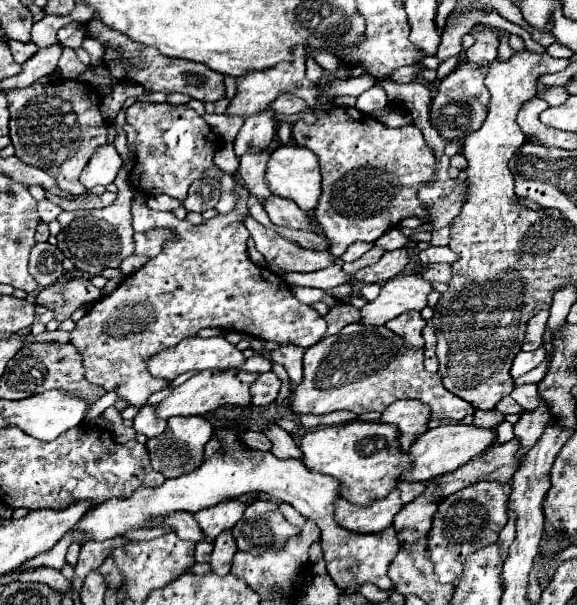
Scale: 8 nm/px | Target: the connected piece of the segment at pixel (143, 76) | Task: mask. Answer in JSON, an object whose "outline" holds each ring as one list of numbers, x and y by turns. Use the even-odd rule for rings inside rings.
{"outline":[[93,18,87,26,87,36,97,38,99,42,103,42,105,46,105,56,103,62,107,64,109,72,113,78,117,80,125,80,129,78,131,82,137,82,141,86,145,86,145,90,153,90,153,92,165,92,165,94,187,94,195,100,201,102,219,102,225,98,225,90,223,90,223,80,225,76,221,72,213,72,207,66,201,66,199,62,189,62,189,60,177,60,177,58,169,58,165,54,161,54,157,48,149,48,145,44,133,42,131,38,125,38,123,34,107,28,105,24,101,24,101,20],[211,78,211,88,209,90,209,80]]}

